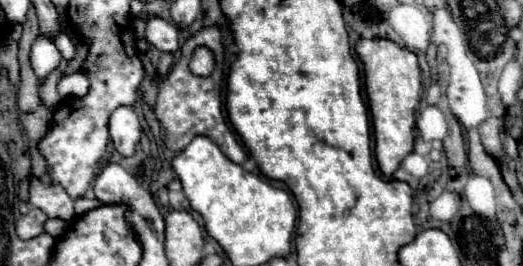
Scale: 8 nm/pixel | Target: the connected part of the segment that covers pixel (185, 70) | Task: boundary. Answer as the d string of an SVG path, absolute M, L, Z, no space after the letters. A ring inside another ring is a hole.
M207 26L203 30L199 30L195 36L191 36L183 48L181 48L181 58L177 60L177 64L171 68L171 72L165 78L159 78L159 92L157 92L157 102L155 102L155 116L161 122L163 130L165 130L165 144L173 150L173 152L181 152L195 136L203 134L207 138L211 138L221 152L233 160L235 164L243 164L247 154L243 150L243 146L237 142L235 134L229 130L223 110L221 110L221 82L223 82L223 68L221 64L217 64L217 68L213 70L213 74L209 78L199 78L193 76L189 72L189 58L193 54L193 50L197 46L207 46L215 52L215 60L223 62L223 44L221 44L221 28L219 26Z

